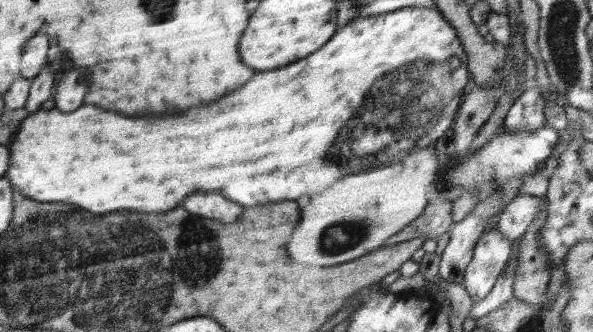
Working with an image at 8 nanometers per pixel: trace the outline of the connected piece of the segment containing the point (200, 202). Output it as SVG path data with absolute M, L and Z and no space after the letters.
M218 192L194 193L182 201L182 207L190 213L210 219L220 219L224 223L234 223L240 219L245 206L230 201Z

